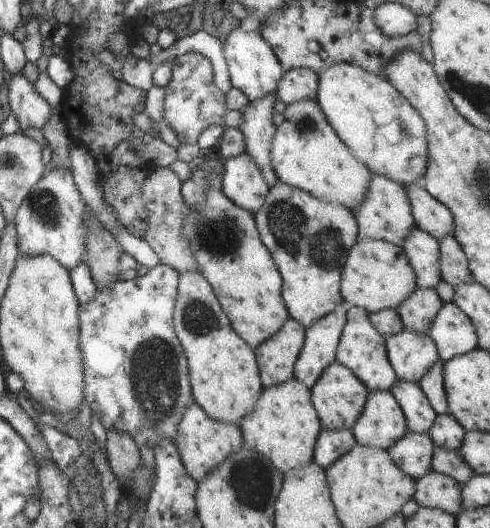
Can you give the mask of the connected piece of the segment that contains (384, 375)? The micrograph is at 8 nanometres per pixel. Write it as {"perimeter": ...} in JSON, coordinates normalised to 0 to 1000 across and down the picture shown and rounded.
{"perimeter":[[[710,580],[706,612],[686,665],[686,684],[694,691],[710,695],[743,725],[751,741],[767,741],[767,737],[798,741],[808,725],[808,708],[788,676],[786,640],[763,623],[753,593],[743,589],[739,581]]]}

